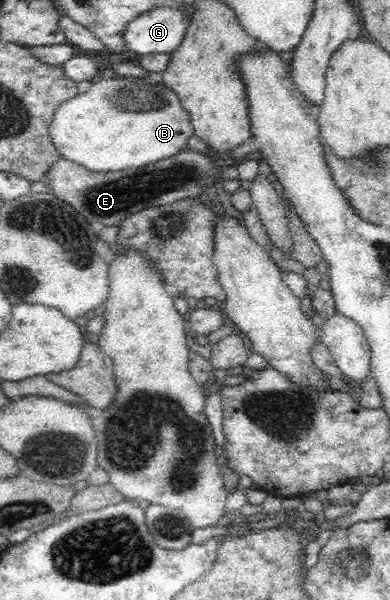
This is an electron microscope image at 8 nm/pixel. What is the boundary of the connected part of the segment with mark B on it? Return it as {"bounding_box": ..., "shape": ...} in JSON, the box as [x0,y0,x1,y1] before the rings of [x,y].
{"bounding_box":[47,77,193,172],"shape":[[[115,77],[101,79],[87,92],[59,104],[47,133],[59,158],[75,161],[89,171],[113,172],[175,156],[185,147],[193,129],[189,113],[171,89],[147,84],[139,77]]]}

